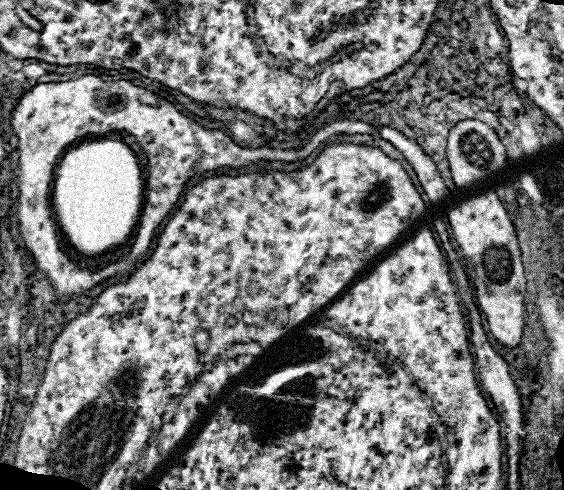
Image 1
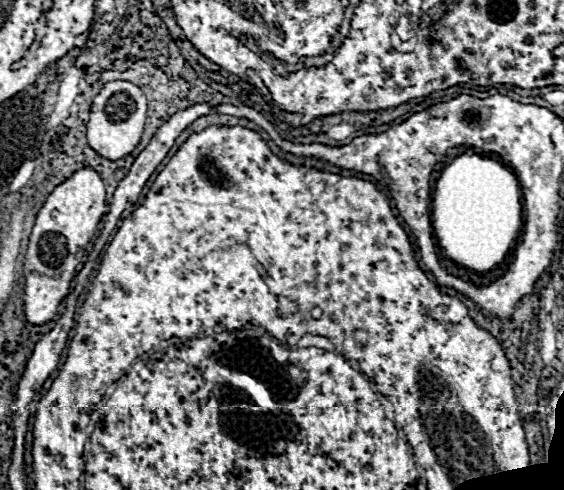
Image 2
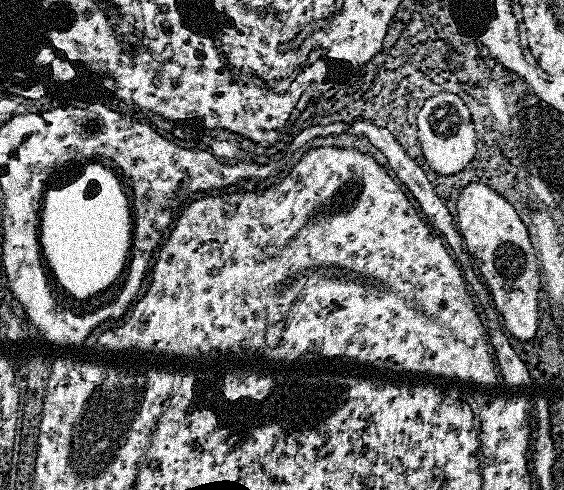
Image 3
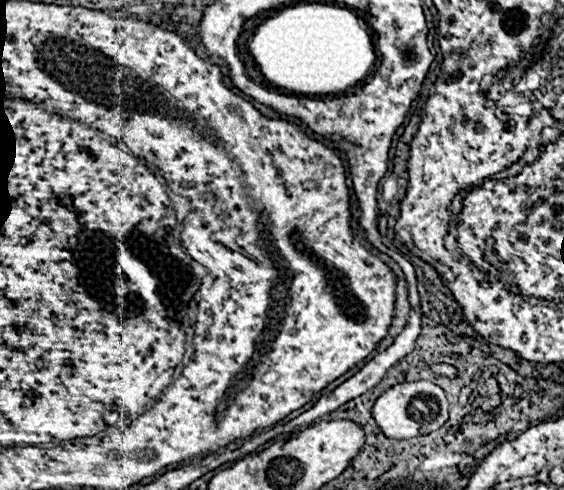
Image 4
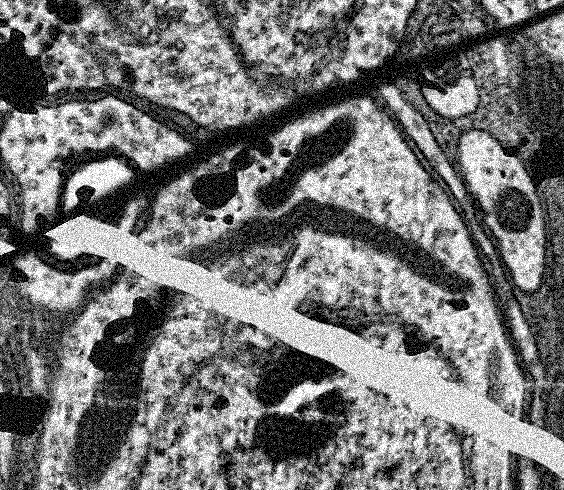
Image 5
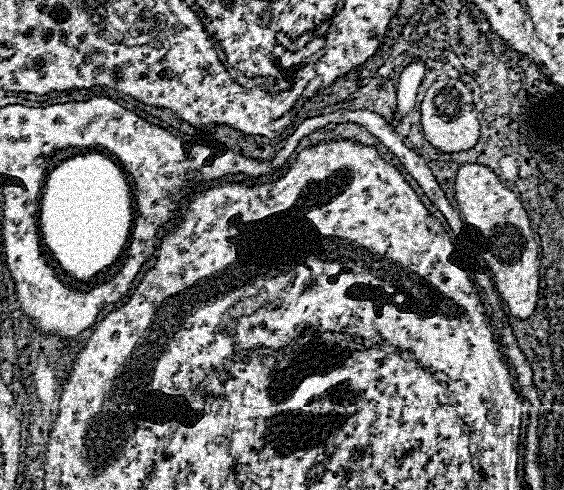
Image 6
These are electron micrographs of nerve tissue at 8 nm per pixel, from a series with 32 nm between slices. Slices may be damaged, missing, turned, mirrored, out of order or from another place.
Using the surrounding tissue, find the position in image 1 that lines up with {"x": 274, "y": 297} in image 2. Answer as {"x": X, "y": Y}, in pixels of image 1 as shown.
{"x": 291, "y": 308}

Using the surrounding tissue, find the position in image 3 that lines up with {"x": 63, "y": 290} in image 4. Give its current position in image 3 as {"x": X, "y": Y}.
{"x": 326, "y": 442}

